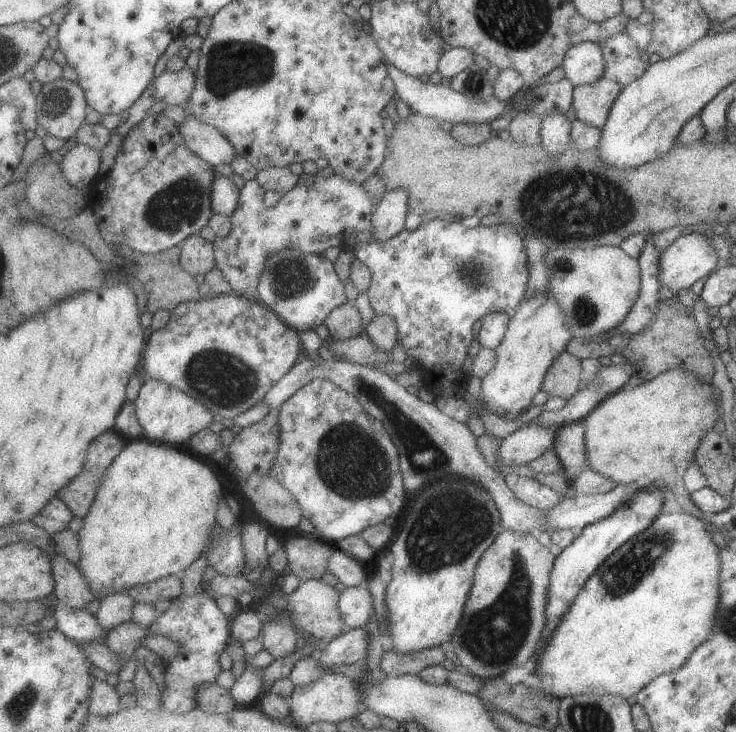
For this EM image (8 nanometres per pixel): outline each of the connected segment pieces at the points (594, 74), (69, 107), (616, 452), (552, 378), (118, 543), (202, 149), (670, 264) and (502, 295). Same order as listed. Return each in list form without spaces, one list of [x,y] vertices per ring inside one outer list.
[[[583,41],[579,44],[570,46],[562,61],[562,69],[564,78],[569,79],[574,86],[585,86],[585,84],[591,84],[591,82],[599,80],[601,74],[603,74],[603,70],[605,70],[605,62],[603,60],[600,45],[589,41]]]
[[[65,77],[44,85],[38,93],[39,126],[59,140],[76,136],[86,122],[89,108],[80,83]]]
[[[667,370],[655,375],[651,380],[643,381],[630,390],[619,389],[615,394],[606,396],[585,418],[585,462],[587,467],[599,474],[611,478],[616,485],[631,482],[659,483],[671,498],[681,506],[685,514],[701,518],[704,514],[690,499],[683,484],[683,473],[691,462],[694,462],[695,450],[701,444],[703,434],[713,430],[719,414],[717,414],[717,396],[711,390],[712,385],[701,382],[689,370]]]
[[[567,351],[559,353],[553,364],[546,370],[542,391],[547,397],[560,396],[564,400],[571,398],[584,376],[581,360]]]
[[[147,438],[127,444],[101,480],[98,497],[83,527],[79,530],[81,572],[91,584],[98,599],[131,586],[145,584],[171,575],[180,576],[204,554],[213,528],[217,524],[217,506],[223,498],[223,484],[211,464],[197,458],[186,447],[169,446]]]
[[[188,112],[186,114],[185,122],[179,124],[179,132],[187,140],[189,150],[199,154],[203,160],[211,163],[211,166],[231,165],[238,155],[237,148],[231,144],[231,140],[217,128],[201,122],[197,116]]]
[[[691,232],[680,235],[661,251],[657,280],[677,295],[679,290],[688,289],[699,278],[711,274],[717,261],[711,242],[703,234]]]
[[[440,218],[432,219],[429,222],[422,223],[414,231],[403,231],[401,234],[391,238],[387,242],[371,241],[367,244],[359,244],[353,250],[356,258],[362,260],[372,272],[372,285],[368,290],[369,301],[374,311],[374,316],[383,316],[389,314],[397,320],[397,328],[399,329],[399,344],[403,346],[407,355],[411,356],[419,365],[426,367],[425,374],[427,378],[424,380],[424,387],[431,390],[431,394],[435,400],[443,398],[443,396],[457,396],[464,389],[465,380],[470,375],[462,371],[463,362],[469,356],[469,346],[473,339],[477,338],[473,326],[479,318],[486,317],[490,312],[508,312],[512,315],[526,300],[527,296],[527,267],[529,259],[527,258],[527,245],[524,241],[524,235],[512,223],[505,222],[499,225],[477,225],[473,228],[468,228],[462,223],[452,223],[451,221],[442,220]]]

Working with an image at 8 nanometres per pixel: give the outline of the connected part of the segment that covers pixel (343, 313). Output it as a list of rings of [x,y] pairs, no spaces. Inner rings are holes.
[[[353,302],[338,306],[325,320],[329,335],[336,340],[352,339],[367,332],[363,323],[363,318]]]

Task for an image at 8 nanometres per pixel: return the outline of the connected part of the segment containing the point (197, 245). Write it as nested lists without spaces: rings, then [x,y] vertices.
[[[192,235],[181,245],[181,264],[185,272],[189,272],[193,276],[206,275],[216,267],[214,243],[205,240],[203,236]]]

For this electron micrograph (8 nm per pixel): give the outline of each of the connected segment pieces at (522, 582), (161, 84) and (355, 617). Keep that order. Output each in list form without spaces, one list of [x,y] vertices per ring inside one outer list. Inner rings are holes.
[[[507,528],[487,550],[486,556],[479,562],[475,571],[474,589],[471,590],[466,613],[451,640],[458,660],[473,675],[484,680],[499,678],[508,670],[527,664],[527,660],[538,649],[546,628],[546,604],[549,600],[550,572],[553,564],[553,554],[548,547],[537,541],[536,536],[519,534]]]
[[[188,66],[185,70],[175,72],[161,69],[154,80],[154,98],[163,100],[165,105],[185,107],[195,90],[196,78],[197,71],[191,72]]]
[[[346,587],[339,601],[339,610],[351,629],[364,628],[371,622],[374,613],[373,594],[365,587]]]

